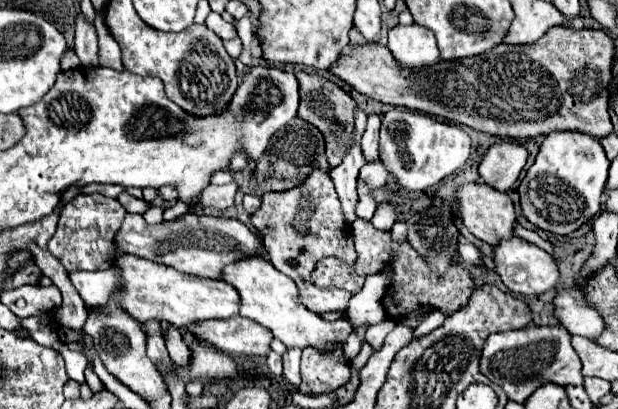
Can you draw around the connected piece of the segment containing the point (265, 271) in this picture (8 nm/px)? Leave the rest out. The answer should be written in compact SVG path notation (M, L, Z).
M248 256L224 266L222 280L238 290L240 316L256 320L258 324L268 328L274 334L274 338L278 338L284 346L296 346L296 348L314 346L322 352L326 344L332 346L342 344L350 334L350 322L346 318L336 322L326 322L318 314L302 308L294 280L278 272L264 256Z

